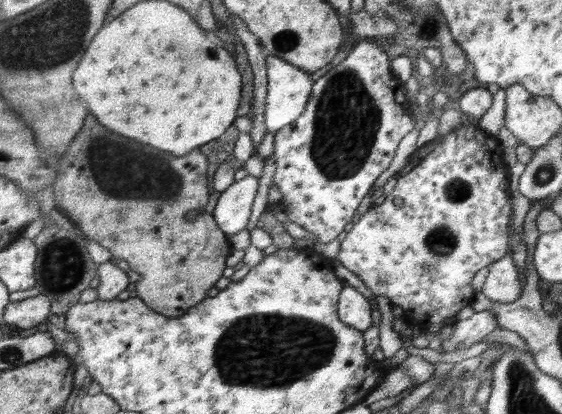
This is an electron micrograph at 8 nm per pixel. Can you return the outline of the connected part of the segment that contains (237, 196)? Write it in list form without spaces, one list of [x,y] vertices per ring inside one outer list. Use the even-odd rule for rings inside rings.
[[[248,174],[221,193],[212,216],[224,234],[235,235],[247,227],[258,188],[258,179]]]

